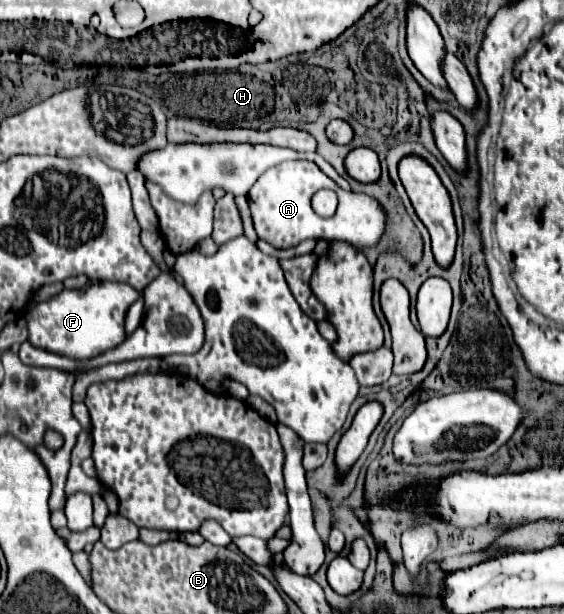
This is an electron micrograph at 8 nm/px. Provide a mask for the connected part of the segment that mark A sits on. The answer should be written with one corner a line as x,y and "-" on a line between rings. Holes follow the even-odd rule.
307,160
281,162
269,168
249,190
247,202
257,236
275,248
293,248
301,240
311,240
311,238
339,240
355,246
373,246
377,244
385,228
385,214
377,204
377,200
365,194
341,190
329,176
325,176
319,170
315,162
-
321,188
331,188
339,196
339,208
331,218
321,218
311,208
311,196

